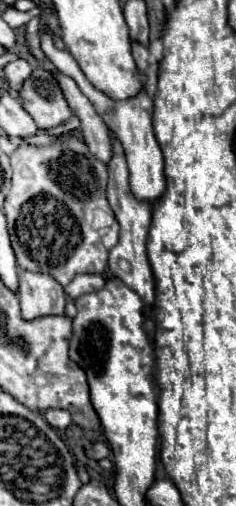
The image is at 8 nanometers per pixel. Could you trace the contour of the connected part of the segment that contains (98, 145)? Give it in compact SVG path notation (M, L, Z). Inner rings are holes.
M54 72L54 76L60 84L60 90L62 90L68 106L72 106L74 116L78 116L78 120L80 120L80 130L82 130L82 136L84 136L90 152L106 164L112 158L112 142L108 136L108 126L102 122L102 118L96 114L94 106L80 92L80 88L76 86L76 82L70 76L66 76L62 72Z

